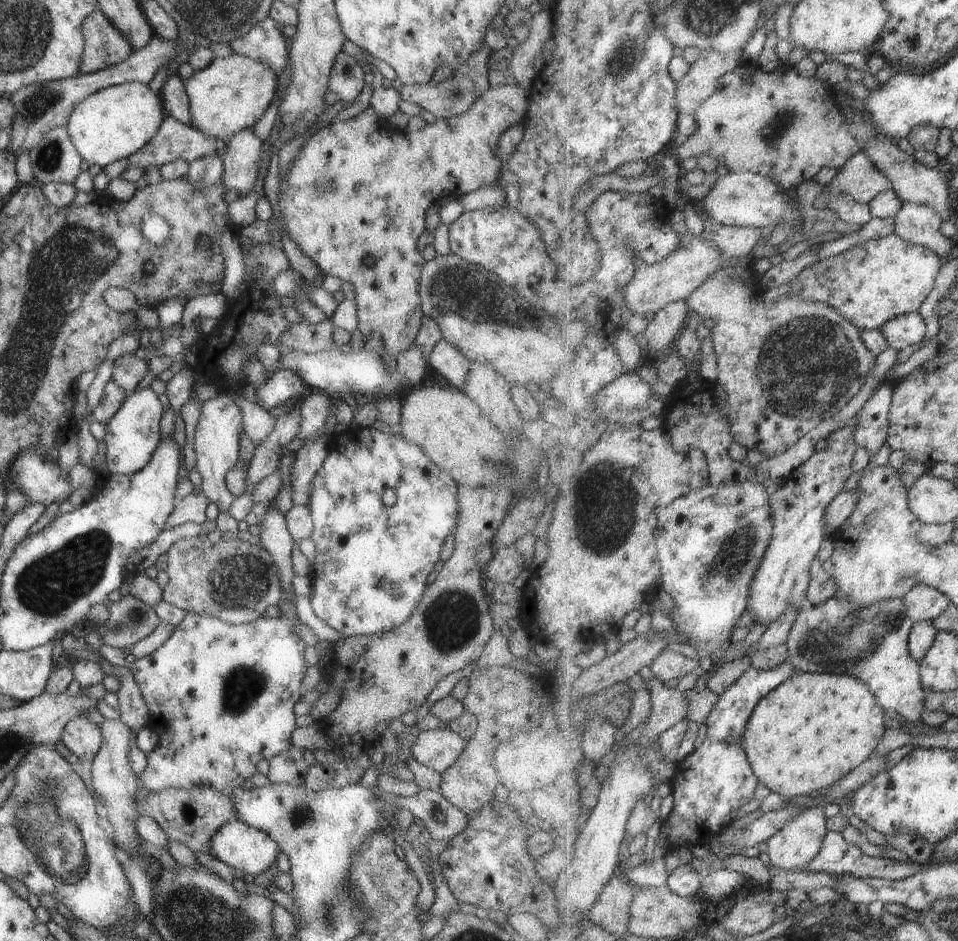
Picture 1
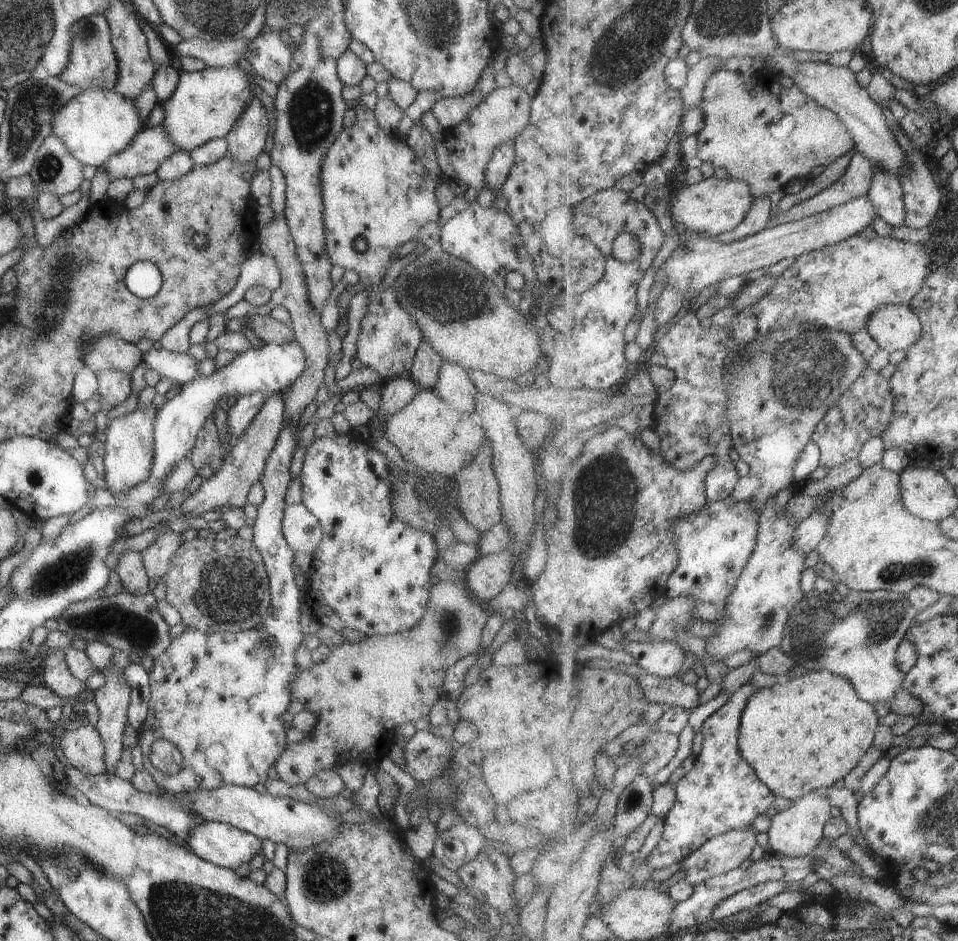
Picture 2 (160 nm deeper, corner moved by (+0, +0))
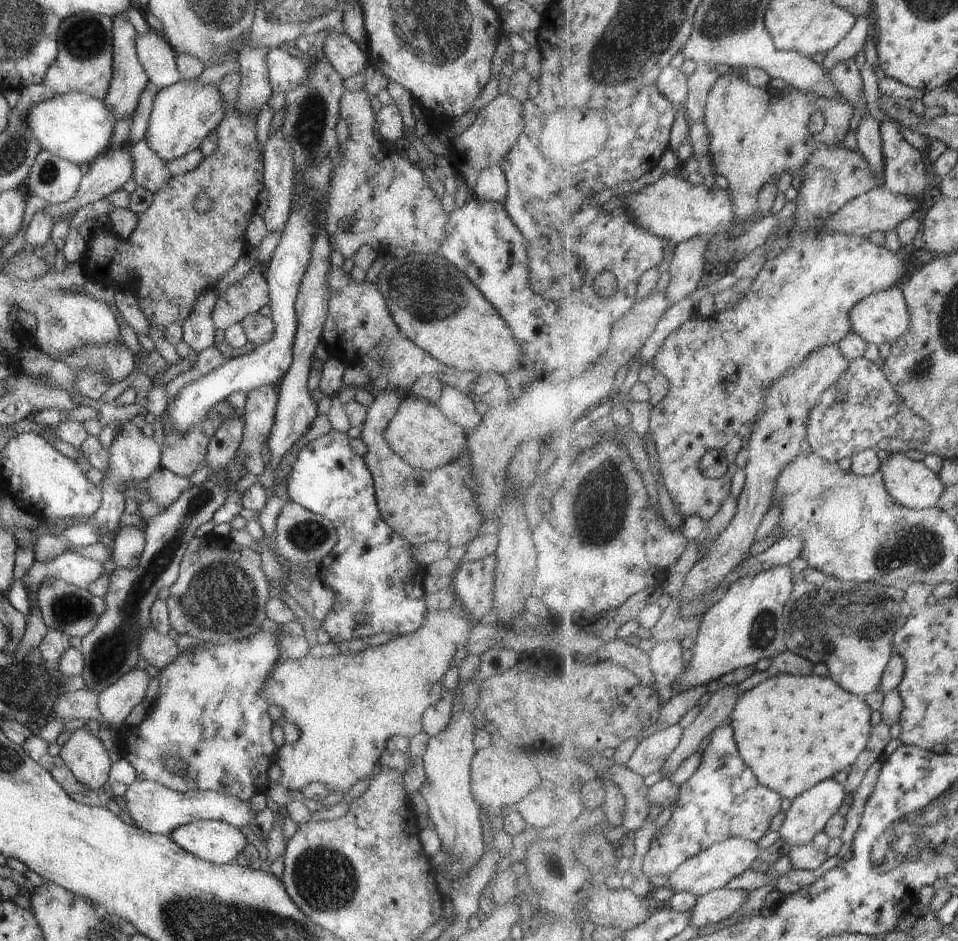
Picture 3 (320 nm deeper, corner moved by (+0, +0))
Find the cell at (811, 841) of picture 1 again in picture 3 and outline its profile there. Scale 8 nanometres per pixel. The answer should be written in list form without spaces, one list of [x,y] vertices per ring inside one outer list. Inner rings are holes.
[[[835,778],[824,780],[816,787],[804,792],[791,802],[791,807],[787,811],[785,820],[779,828],[779,835],[783,842],[793,845],[804,845],[816,838],[820,832],[828,826],[829,820],[835,816],[846,800],[847,789],[845,784],[840,784]]]

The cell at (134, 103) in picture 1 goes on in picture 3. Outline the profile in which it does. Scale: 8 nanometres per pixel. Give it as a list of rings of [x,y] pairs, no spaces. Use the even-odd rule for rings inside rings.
[[[79,91],[61,93],[32,104],[25,122],[28,122],[28,129],[33,133],[40,150],[79,166],[89,164],[110,148],[109,134],[116,121],[108,110],[101,99],[93,98],[90,94]]]

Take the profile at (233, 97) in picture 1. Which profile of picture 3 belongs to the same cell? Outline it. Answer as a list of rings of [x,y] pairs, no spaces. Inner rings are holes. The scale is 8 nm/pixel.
[[[179,80],[163,87],[152,100],[148,125],[144,136],[147,146],[164,162],[183,156],[199,148],[209,131],[215,130],[224,115],[224,101],[220,98],[218,87],[201,84],[197,80]]]

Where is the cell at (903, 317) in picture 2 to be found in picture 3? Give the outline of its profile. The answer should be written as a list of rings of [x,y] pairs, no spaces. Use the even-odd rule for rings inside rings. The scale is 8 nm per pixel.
[[[891,287],[864,298],[852,308],[853,330],[868,344],[883,346],[912,327],[912,316],[901,288]]]

